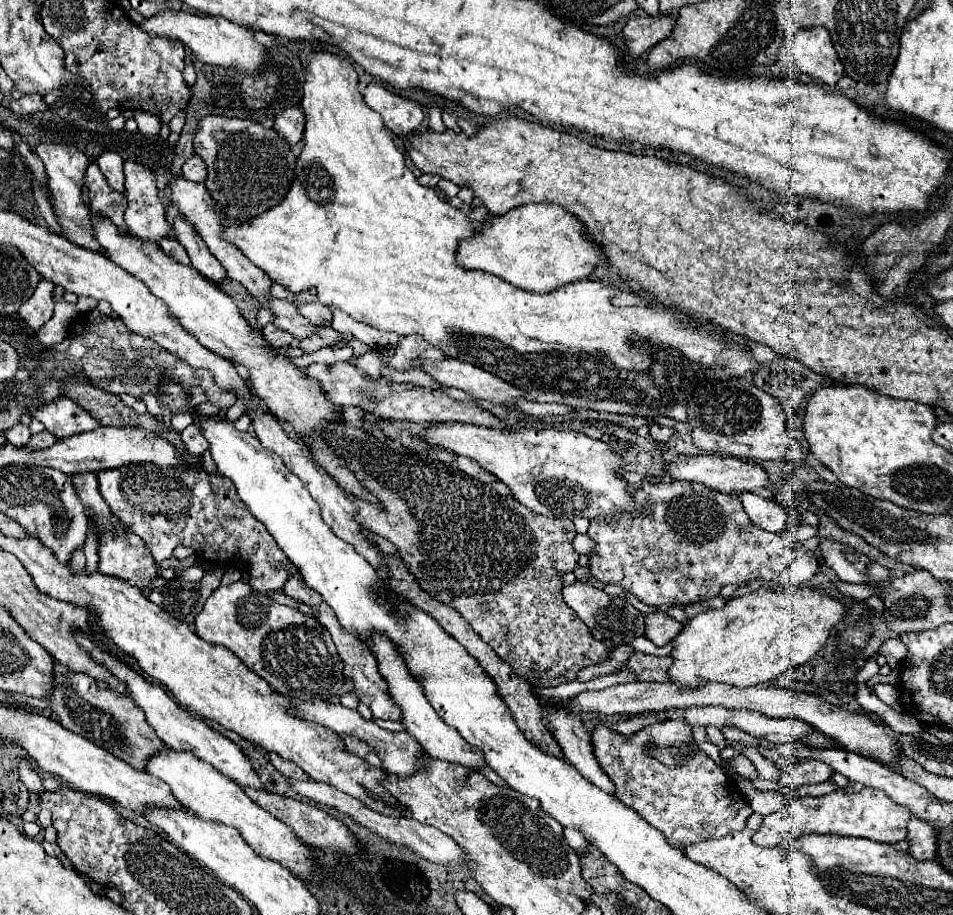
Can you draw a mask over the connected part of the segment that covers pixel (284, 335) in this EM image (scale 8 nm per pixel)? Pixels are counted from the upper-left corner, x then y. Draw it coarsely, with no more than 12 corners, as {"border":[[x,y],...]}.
{"border":[[274,324],[262,328],[270,348],[290,346],[294,340]]}

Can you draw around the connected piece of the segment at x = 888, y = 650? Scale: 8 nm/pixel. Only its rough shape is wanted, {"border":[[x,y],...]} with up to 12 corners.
{"border":[[900,638],[886,640],[880,654],[894,668],[906,658],[908,650]]}

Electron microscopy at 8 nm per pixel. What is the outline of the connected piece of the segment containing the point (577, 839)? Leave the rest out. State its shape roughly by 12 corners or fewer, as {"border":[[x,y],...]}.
{"border":[[564,828],[566,841],[580,857],[588,842],[572,828]]}

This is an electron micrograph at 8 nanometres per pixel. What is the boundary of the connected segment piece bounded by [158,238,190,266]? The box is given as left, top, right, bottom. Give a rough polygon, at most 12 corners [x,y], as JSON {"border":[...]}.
{"border":[[174,238],[158,240],[158,246],[178,264],[190,266],[190,258]]}

